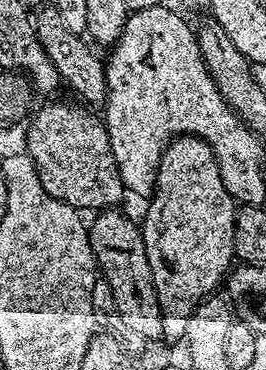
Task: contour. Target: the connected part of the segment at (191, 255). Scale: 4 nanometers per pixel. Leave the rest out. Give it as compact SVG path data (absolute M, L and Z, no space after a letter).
M192 135L171 142L157 166L157 183L149 203L140 231L164 310L164 336L180 342L185 335L186 320L200 301L210 296L220 281L222 284L226 280L235 261L235 202L227 187L223 187L213 148Z

